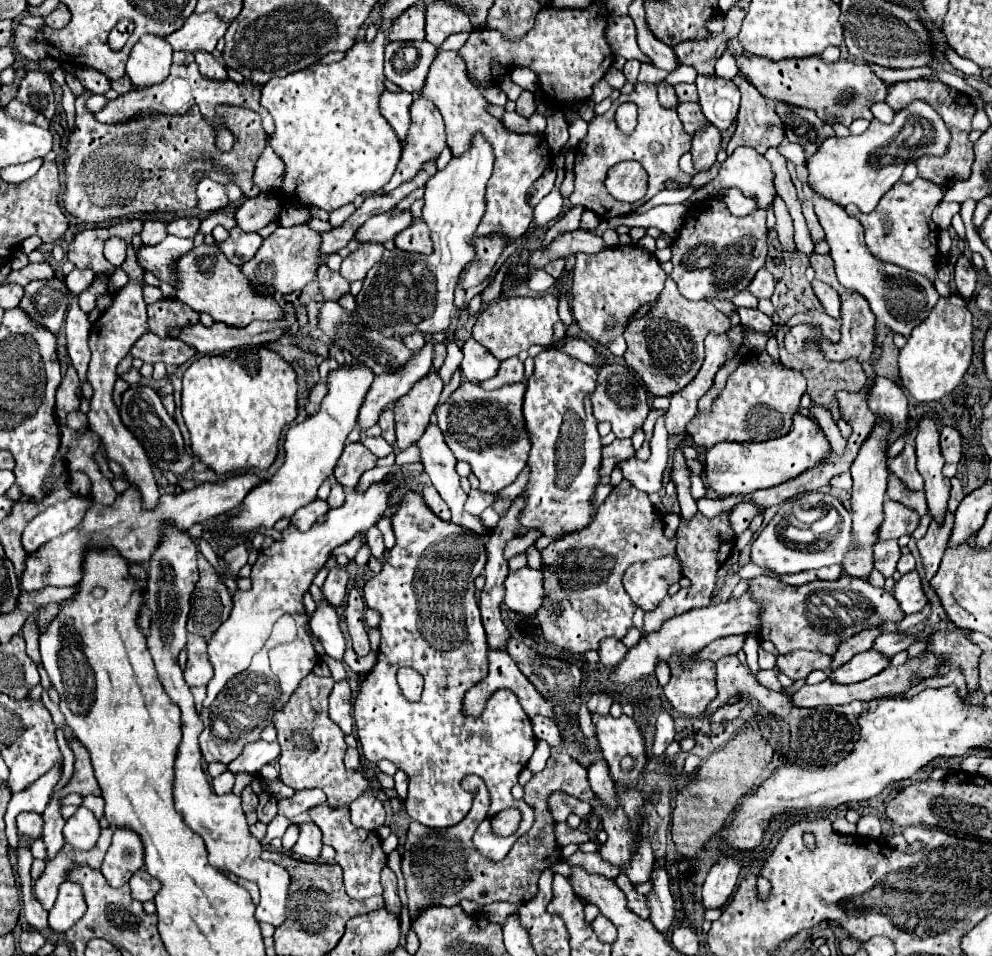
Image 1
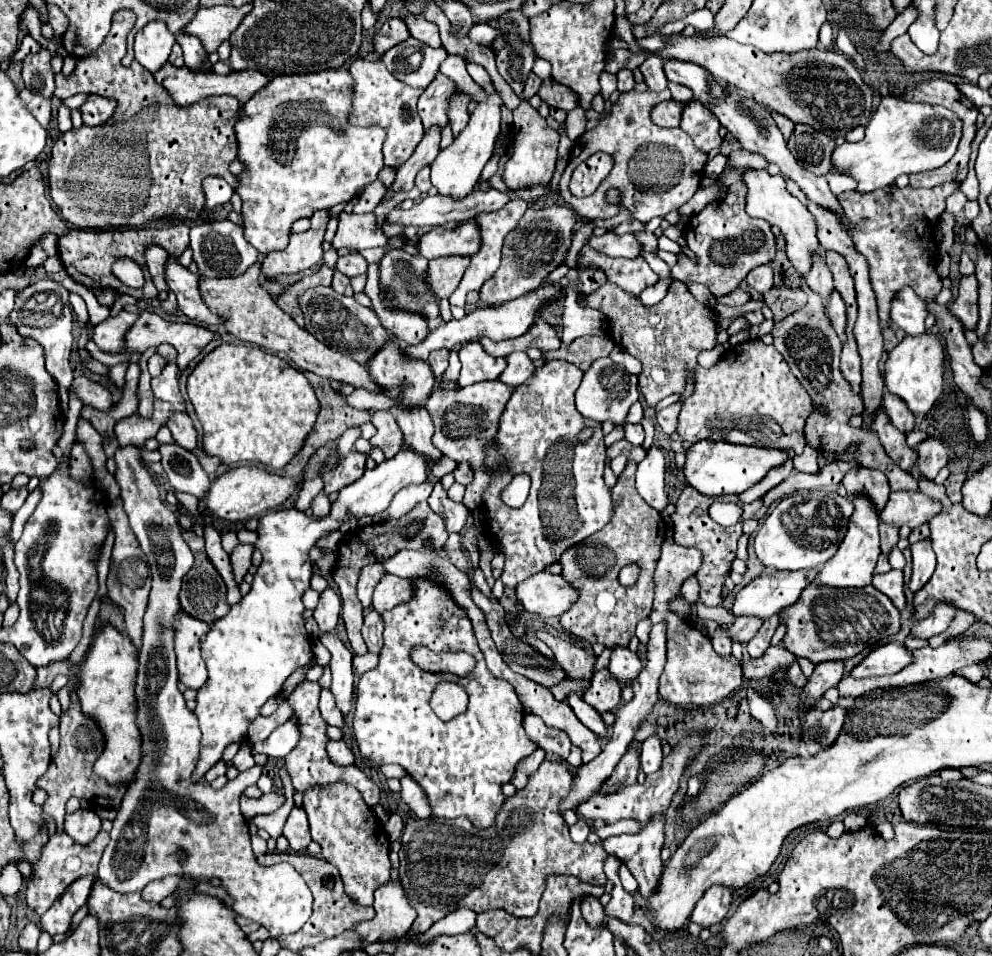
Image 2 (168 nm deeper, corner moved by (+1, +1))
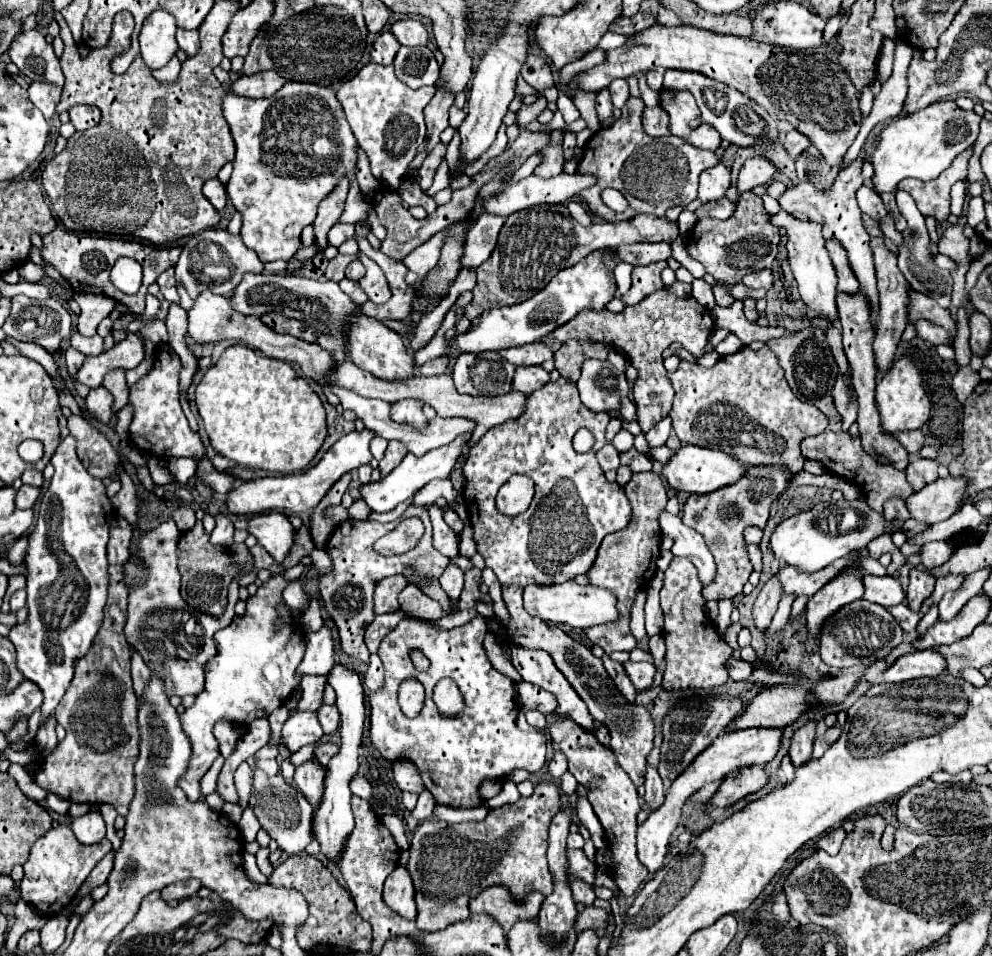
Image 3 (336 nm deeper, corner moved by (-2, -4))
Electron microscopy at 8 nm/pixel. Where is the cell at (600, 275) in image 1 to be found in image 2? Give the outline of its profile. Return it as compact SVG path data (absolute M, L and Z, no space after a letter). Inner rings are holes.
M583 247L581 249L581 259L579 259L579 267L589 267L589 265L597 265L605 271L607 279L615 285L619 285L623 291L639 295L645 287L655 285L659 281L657 273L651 271L651 267L647 265L647 261L643 257L637 259L613 259L603 255L601 251L595 251L593 247Z

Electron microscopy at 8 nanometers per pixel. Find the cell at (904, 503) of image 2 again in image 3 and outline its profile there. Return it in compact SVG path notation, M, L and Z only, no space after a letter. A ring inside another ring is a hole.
M948 476L908 496L906 508L914 520L934 524L948 520L958 510L958 504L964 498L966 498L966 478Z

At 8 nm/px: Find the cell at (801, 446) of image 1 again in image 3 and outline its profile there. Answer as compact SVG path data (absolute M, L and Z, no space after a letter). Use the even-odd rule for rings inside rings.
M682 446L680 450L674 452L670 462L662 468L662 474L670 482L674 490L684 490L690 494L710 494L718 488L730 486L738 482L740 478L746 476L748 466L744 466L740 460L734 456L728 456L726 452L718 452L712 448L700 448L700 446Z

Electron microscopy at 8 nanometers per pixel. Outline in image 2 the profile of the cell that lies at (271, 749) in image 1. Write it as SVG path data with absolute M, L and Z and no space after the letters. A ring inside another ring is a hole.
M291 717L289 721L285 721L283 725L279 725L271 737L263 743L255 743L251 745L253 753L265 753L267 757L275 757L275 759L283 759L289 751L295 749L297 741L299 741L299 723L295 717Z

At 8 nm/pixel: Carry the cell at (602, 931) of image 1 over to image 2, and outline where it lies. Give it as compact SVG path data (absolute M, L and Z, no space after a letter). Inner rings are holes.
M585 895L581 899L581 913L583 913L583 919L591 925L591 927L601 927L605 915L603 915L603 905L599 903L597 897L593 895Z

